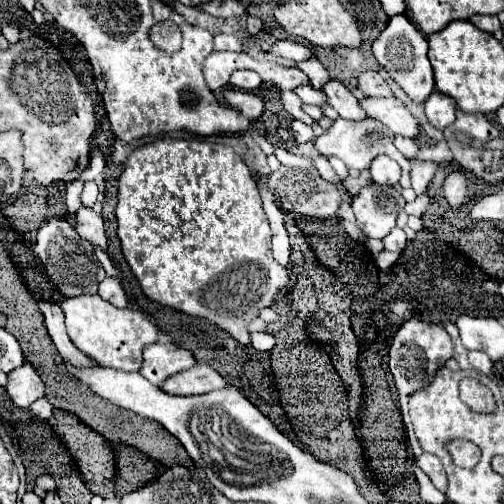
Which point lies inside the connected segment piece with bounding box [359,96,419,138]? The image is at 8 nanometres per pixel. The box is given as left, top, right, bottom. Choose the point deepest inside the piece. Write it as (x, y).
(389, 111)

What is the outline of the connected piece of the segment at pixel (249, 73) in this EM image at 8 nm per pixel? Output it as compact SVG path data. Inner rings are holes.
M237 70L231 76L231 84L241 90L255 90L261 84L261 78L253 70Z

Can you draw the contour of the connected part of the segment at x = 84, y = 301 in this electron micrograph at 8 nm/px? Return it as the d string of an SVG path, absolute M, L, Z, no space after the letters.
M83 294L65 298L61 302L65 312L65 326L71 342L97 364L137 372L143 362L143 346L157 342L157 328L145 318L143 312L133 308L115 308L101 300L99 294Z

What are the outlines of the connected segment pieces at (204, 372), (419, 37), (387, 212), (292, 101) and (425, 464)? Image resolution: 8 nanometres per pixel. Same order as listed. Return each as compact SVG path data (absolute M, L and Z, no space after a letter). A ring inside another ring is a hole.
M195 364L193 368L179 372L175 376L169 376L159 384L159 388L167 394L175 396L187 396L187 394L205 394L211 390L219 390L227 386L227 382L209 366Z
M393 16L387 28L373 42L373 56L385 72L403 88L403 92L417 104L423 104L435 90L433 70L427 58L427 38L409 22L407 16Z
M369 184L353 198L357 226L367 238L385 238L395 228L395 218L405 200L393 186Z
M283 90L283 92L281 92L281 102L283 102L285 110L287 110L295 120L301 120L301 122L305 122L305 124L309 124L309 126L315 124L315 120L311 120L311 118L303 112L303 108L301 108L301 100L299 100L299 96L297 96L295 92L291 92L291 90Z
M423 452L417 460L417 466L431 478L433 486L439 490L439 492L445 492L447 490L447 476L445 476L445 470L443 470L443 464L437 456L433 454L427 454Z

